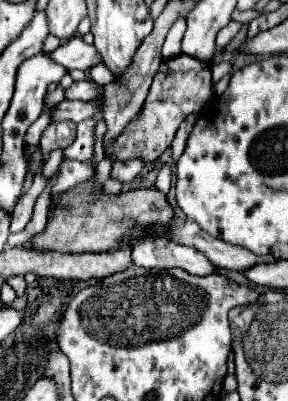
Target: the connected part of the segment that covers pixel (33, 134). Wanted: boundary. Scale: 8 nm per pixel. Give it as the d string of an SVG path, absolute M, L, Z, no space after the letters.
M45 109L45 111L41 113L41 117L27 129L27 133L25 133L25 143L37 147L37 141L39 141L41 133L45 131L45 127L47 127L49 123L51 123L51 109Z

